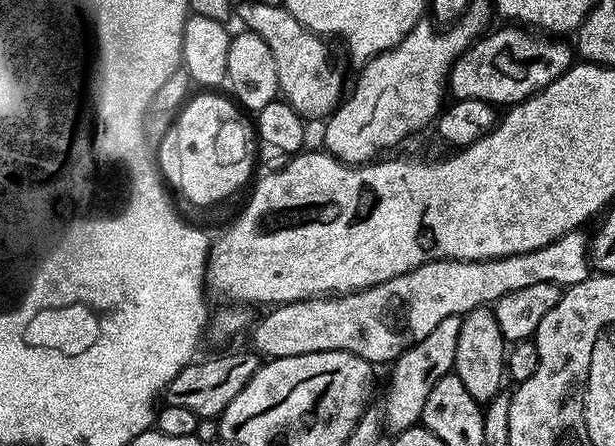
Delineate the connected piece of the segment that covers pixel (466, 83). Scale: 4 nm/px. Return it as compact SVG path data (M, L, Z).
M527 27L507 28L511 29L488 32L455 60L447 76L447 87L454 100L481 99L496 107L518 105L527 97L549 87L553 79L571 68L573 49L563 42L566 40Z

